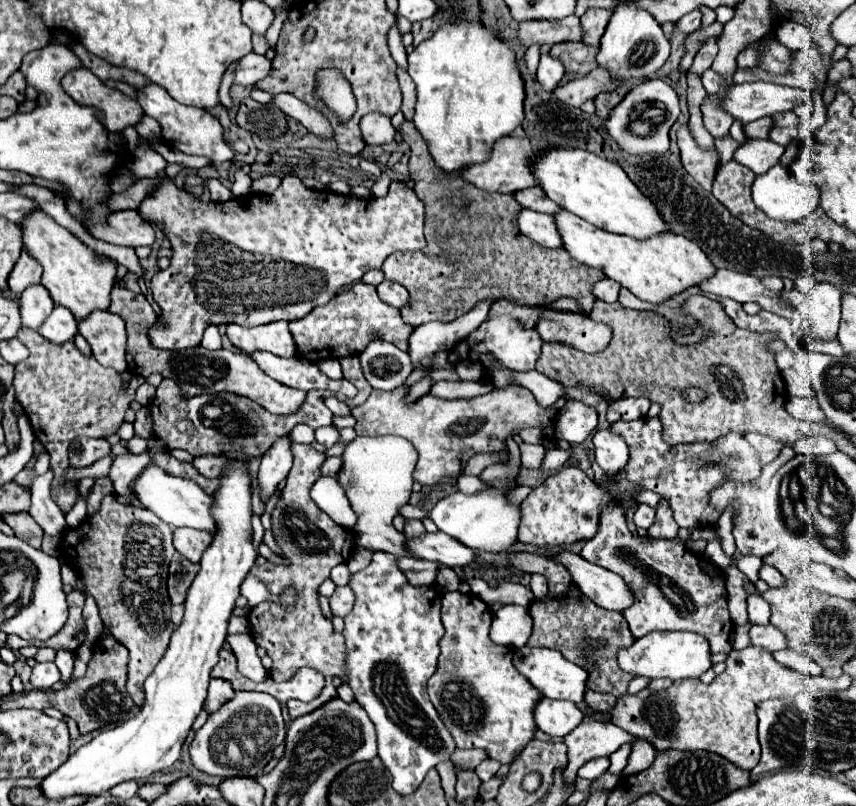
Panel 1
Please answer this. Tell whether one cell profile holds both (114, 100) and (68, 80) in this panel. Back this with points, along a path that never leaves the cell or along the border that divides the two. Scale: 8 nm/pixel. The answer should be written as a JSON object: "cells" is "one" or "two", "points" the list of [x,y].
{"cells":"one","points":[[75,87],[66,85]]}

